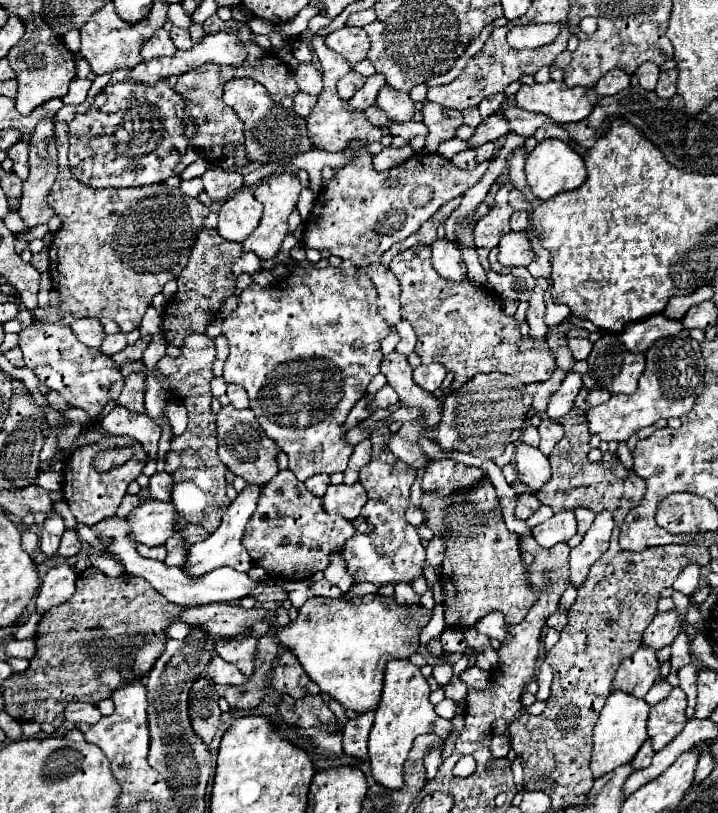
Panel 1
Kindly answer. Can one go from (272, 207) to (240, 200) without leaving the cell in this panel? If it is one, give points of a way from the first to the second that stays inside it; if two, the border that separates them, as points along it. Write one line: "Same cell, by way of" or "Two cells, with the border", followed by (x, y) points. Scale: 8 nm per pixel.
Two cells, with the border (242, 243), (259, 226), (263, 212), (263, 204), (254, 196), (254, 192), (252, 189)

